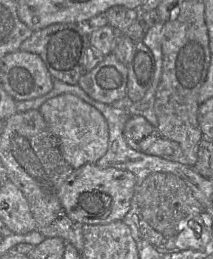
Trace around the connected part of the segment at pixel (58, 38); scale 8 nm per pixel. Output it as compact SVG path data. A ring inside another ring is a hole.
M58 23L35 31L23 41L19 50L38 55L53 79L69 85L76 85L84 74L84 54L91 47L89 30L85 24Z

